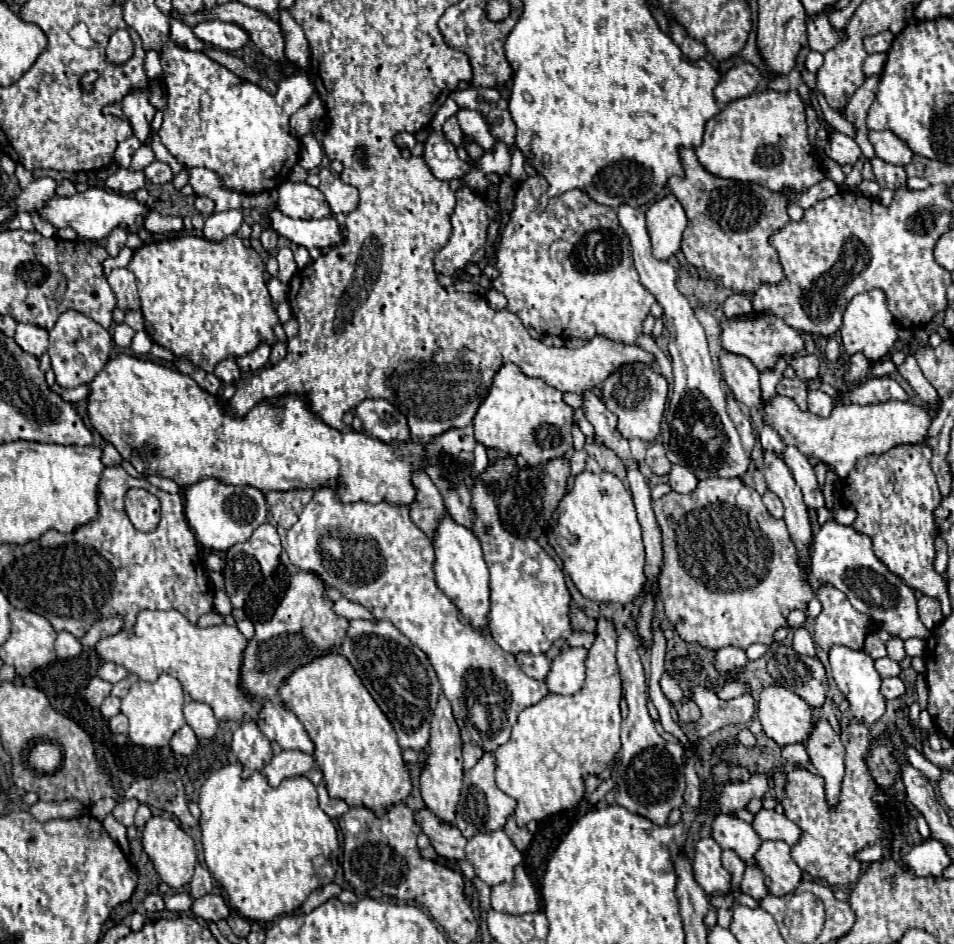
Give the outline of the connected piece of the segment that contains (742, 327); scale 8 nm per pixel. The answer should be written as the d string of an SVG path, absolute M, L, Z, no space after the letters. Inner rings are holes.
M754 314L722 322L722 348L732 350L734 354L744 354L758 370L766 370L776 364L778 356L796 354L798 350L802 350L804 340L800 332L792 330L786 322L780 322L780 318L776 318L774 314Z

